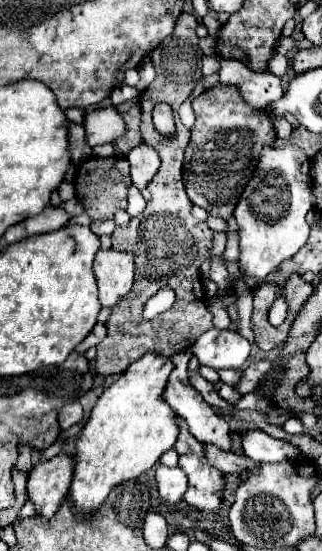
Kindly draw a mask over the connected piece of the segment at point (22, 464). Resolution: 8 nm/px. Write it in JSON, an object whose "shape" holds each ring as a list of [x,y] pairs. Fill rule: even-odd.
{"shape":[[[20,446],[20,458],[18,458],[16,466],[24,474],[28,474],[32,470],[32,458],[30,458],[30,448],[28,446]]]}

